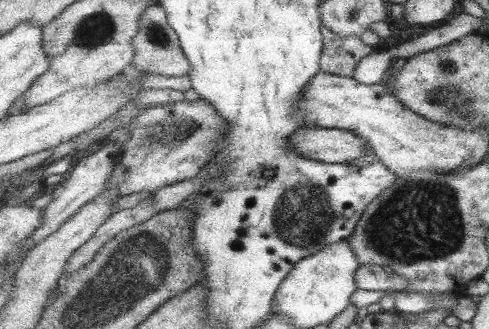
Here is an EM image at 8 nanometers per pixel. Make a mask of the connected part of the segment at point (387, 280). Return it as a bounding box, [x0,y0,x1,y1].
[357,265,409,292]

